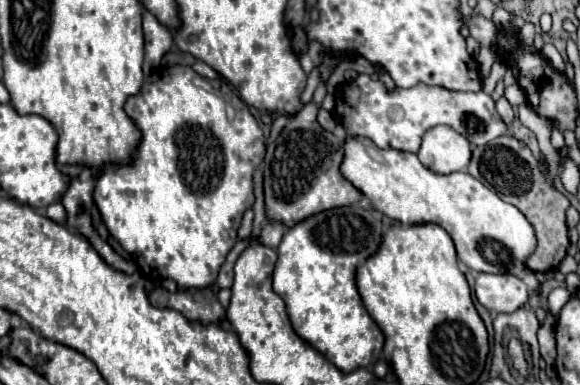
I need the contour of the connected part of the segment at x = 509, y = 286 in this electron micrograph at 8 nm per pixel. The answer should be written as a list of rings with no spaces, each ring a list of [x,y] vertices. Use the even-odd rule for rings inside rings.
[[[478,274],[474,294],[490,312],[514,312],[528,302],[530,288],[514,274]]]

